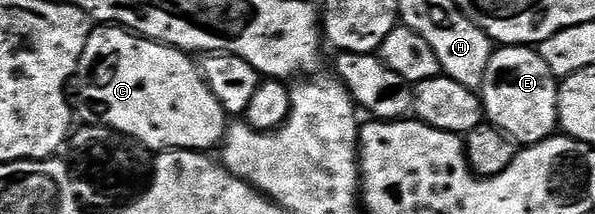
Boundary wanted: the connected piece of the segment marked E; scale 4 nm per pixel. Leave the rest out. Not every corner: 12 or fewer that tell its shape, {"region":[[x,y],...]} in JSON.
{"region":[[526,45],[497,48],[484,116],[517,146],[557,132],[558,79]]}

